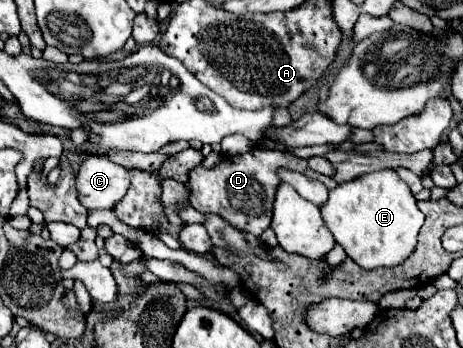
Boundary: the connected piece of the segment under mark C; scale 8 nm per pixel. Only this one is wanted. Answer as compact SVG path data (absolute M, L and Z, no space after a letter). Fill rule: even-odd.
M91 155L87 157L77 173L77 189L79 189L79 199L83 203L85 209L113 209L123 195L129 189L129 169L125 169L123 165L113 163L109 157L99 157L99 155Z

